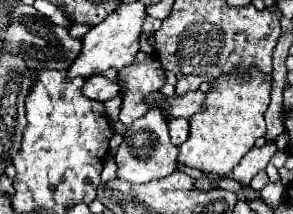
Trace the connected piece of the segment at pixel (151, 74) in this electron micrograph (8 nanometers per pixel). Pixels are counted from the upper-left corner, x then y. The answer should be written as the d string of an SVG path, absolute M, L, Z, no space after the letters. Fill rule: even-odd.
M158 60L152 64L130 64L126 70L120 70L120 96L122 96L122 108L118 120L124 126L130 126L136 118L148 112L146 98L156 92L164 84L162 66Z

